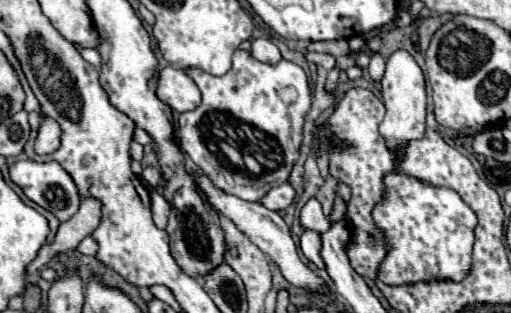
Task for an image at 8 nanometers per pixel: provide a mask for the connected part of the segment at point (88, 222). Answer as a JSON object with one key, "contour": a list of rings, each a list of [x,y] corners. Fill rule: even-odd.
{"contour":[[[83,199],[79,211],[69,221],[61,223],[61,227],[55,235],[55,241],[39,249],[37,257],[25,269],[25,277],[33,275],[43,265],[47,265],[49,259],[53,255],[57,255],[59,251],[77,249],[81,239],[85,239],[87,235],[91,235],[97,229],[97,223],[101,223],[101,203],[97,203],[97,199]]]}

